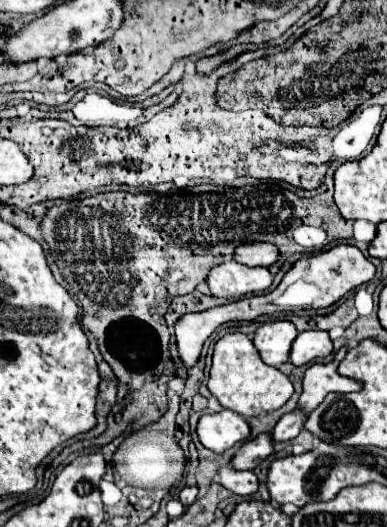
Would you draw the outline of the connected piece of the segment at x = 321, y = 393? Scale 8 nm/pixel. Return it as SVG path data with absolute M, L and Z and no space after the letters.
M343 347L337 355L335 361L327 363L327 365L311 365L305 371L303 377L303 393L299 397L299 409L309 415L315 407L319 407L319 403L325 399L327 393L337 391L337 393L349 393L349 391L359 391L361 383L341 377L337 373L337 365L339 361L345 357L347 347Z

